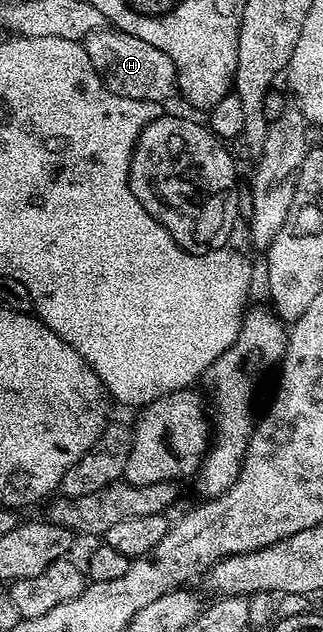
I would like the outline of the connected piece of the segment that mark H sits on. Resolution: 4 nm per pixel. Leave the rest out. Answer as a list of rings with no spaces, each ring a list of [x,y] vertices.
[[[108,26],[90,32],[83,37],[81,43],[85,54],[89,54],[93,66],[103,80],[103,85],[110,92],[134,100],[148,100],[154,104],[164,102],[163,100],[169,99],[173,94],[176,95],[175,67],[169,54],[157,50],[157,46],[149,46],[149,42],[141,42],[139,36]]]

